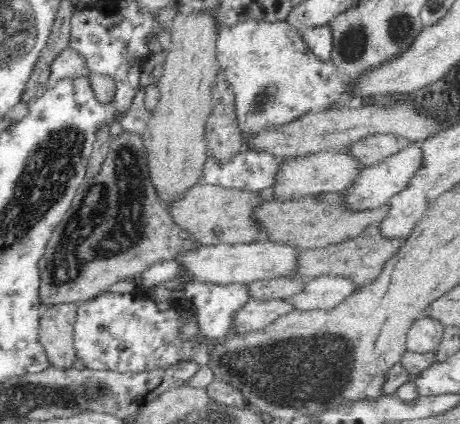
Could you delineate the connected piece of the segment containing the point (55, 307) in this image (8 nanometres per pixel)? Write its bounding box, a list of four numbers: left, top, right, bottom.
[40,302,78,370]

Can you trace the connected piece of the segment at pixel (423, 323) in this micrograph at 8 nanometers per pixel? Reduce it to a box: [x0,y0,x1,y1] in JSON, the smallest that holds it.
[407,319,443,355]

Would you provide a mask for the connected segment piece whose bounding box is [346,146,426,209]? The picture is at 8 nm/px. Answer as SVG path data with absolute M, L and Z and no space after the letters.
M410 146L410 148L402 148L398 154L384 158L380 164L367 167L362 172L361 178L358 180L354 188L350 188L348 195L349 206L360 209L369 209L390 203L390 200L404 192L406 188L413 183L414 178L418 176L418 172L426 166L426 153L424 148L420 146Z

